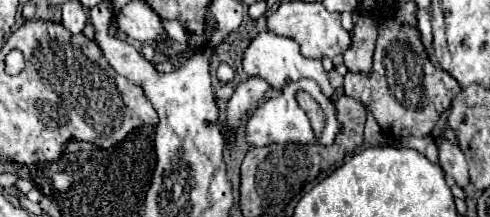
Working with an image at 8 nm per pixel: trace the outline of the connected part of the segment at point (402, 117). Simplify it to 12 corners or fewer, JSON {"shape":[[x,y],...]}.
{"shape":[[386,19],[344,93],[386,135],[426,137],[460,93],[418,29]]}

